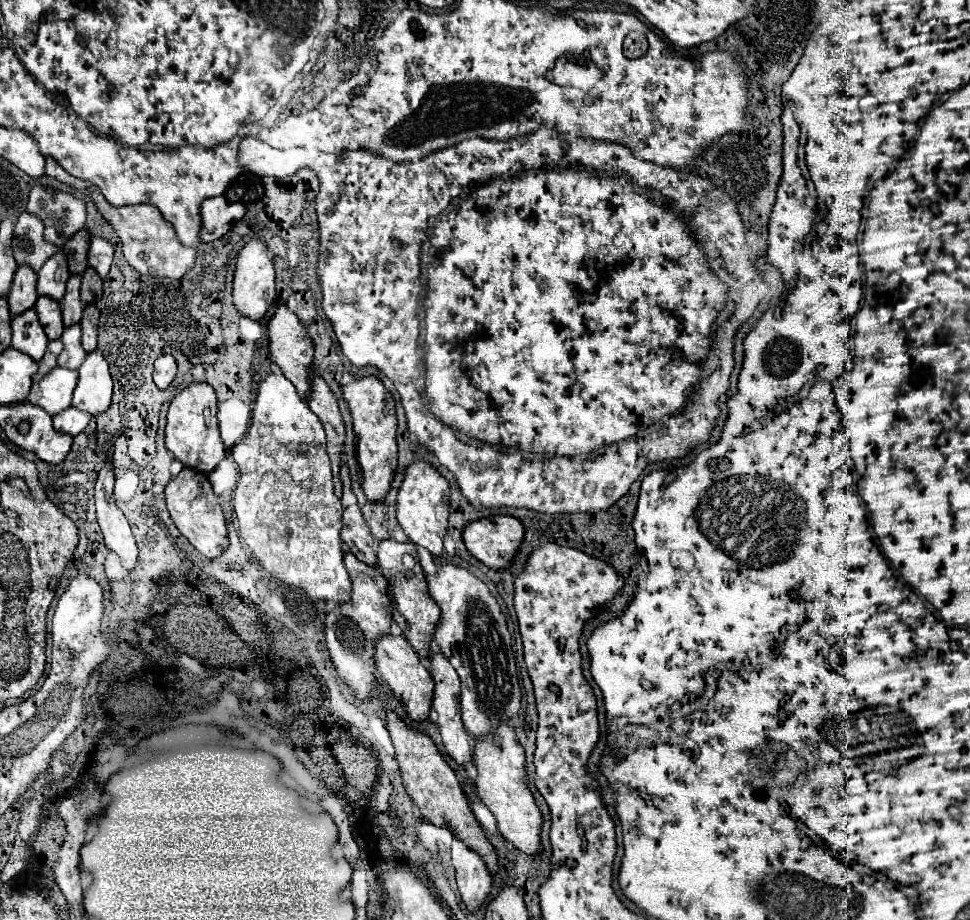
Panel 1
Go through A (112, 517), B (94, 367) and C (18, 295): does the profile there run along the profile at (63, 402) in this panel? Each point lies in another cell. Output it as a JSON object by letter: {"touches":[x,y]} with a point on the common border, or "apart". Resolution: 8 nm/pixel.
{"A":"apart","B":{"touches":[75,388]},"C":"apart"}

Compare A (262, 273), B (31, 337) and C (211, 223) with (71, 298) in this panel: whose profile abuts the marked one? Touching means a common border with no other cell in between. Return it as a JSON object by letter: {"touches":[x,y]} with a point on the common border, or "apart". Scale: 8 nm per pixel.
{"A":"apart","B":"apart","C":"apart"}

